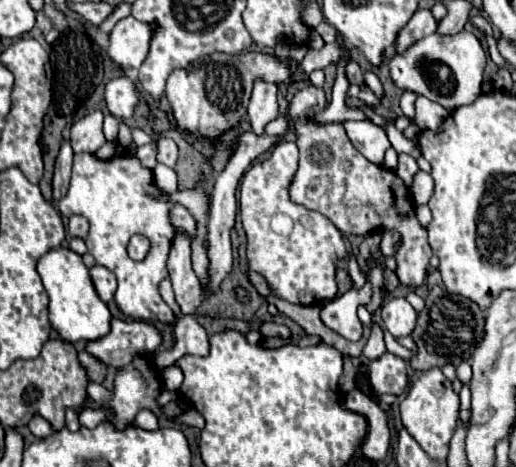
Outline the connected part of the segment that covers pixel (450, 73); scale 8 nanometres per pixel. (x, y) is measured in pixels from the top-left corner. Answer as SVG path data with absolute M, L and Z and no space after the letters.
M462 30L452 36L436 32L420 38L404 52L394 54L388 66L396 86L422 94L442 104L448 112L454 112L454 108L460 108L462 104L472 104L482 94L486 52L472 32Z

